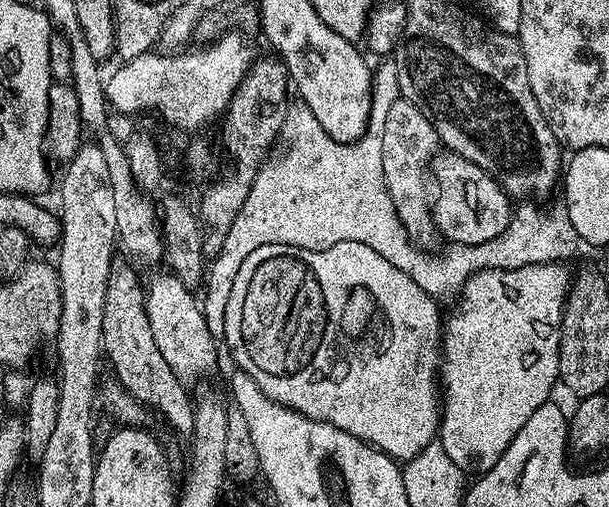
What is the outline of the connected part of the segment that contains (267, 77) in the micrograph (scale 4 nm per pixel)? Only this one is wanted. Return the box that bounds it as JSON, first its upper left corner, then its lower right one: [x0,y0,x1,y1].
[200,56,292,258]

